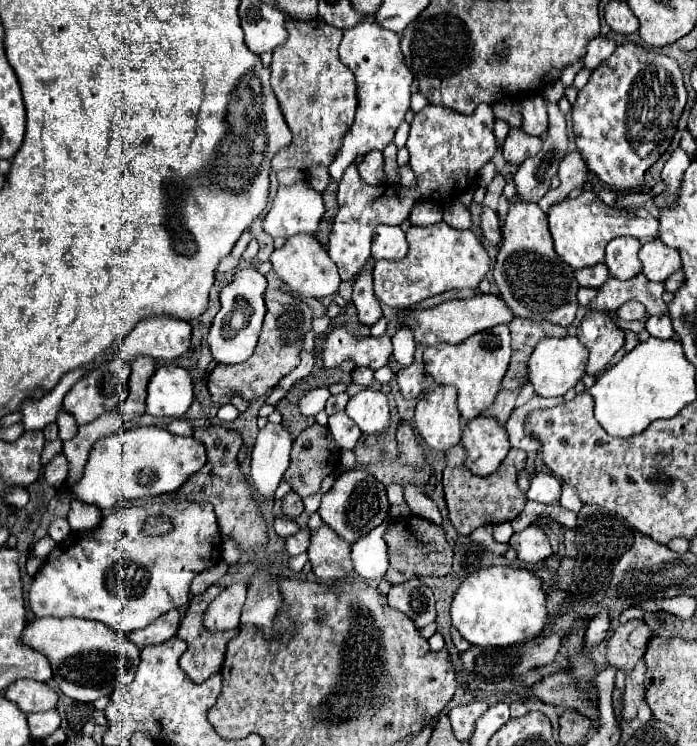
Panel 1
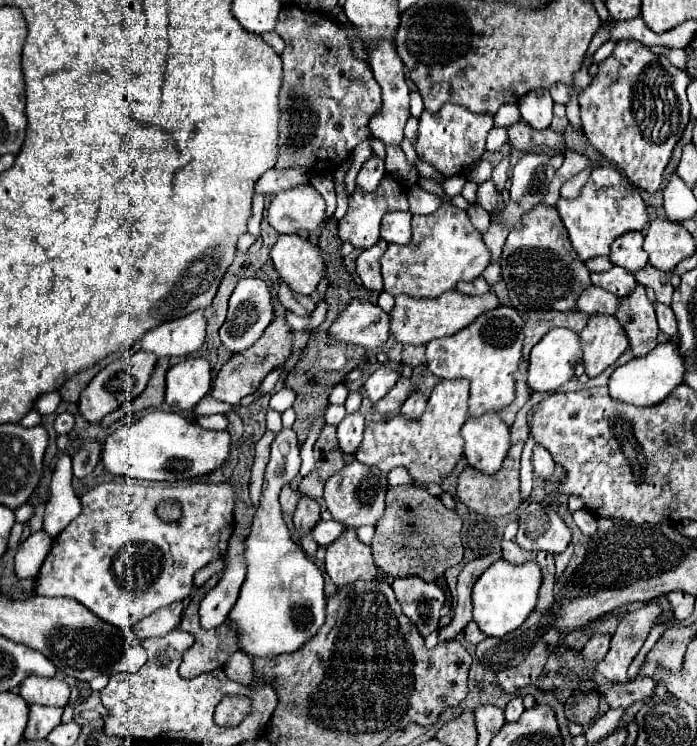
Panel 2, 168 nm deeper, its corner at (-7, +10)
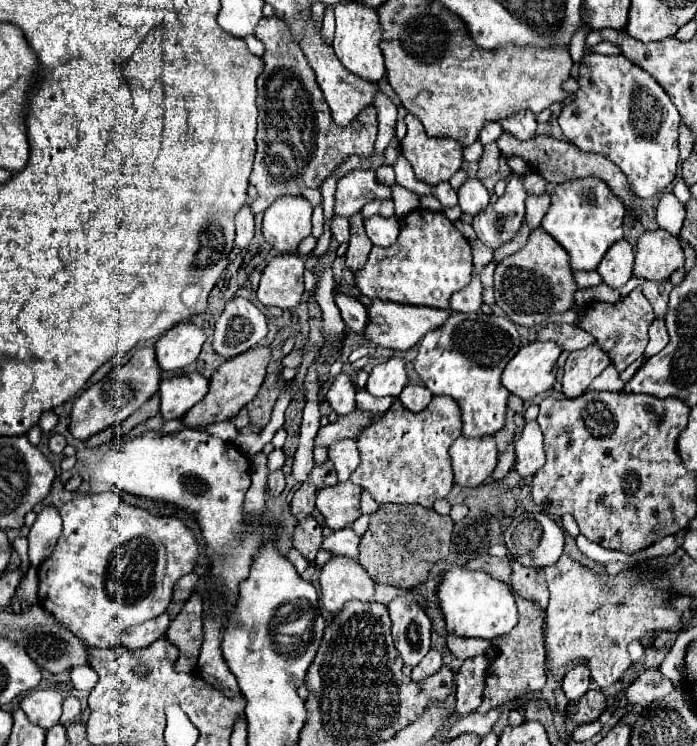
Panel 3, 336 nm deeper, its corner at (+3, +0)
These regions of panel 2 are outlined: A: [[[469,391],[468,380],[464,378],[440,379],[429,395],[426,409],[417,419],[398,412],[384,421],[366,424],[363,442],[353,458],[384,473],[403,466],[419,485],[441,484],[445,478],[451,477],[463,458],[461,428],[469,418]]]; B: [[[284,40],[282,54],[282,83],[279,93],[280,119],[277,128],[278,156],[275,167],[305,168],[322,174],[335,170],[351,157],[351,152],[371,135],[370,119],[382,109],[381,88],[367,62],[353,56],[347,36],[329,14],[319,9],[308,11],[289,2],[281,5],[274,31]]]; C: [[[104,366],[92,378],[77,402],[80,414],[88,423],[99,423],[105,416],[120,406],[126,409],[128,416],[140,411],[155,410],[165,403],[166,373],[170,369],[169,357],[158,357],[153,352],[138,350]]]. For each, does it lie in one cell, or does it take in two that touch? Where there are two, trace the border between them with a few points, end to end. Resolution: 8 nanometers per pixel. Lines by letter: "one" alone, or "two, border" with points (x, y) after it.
A: one
B: one
C: two, border (159, 357), (152, 369), (147, 385), (134, 399), (123, 406)

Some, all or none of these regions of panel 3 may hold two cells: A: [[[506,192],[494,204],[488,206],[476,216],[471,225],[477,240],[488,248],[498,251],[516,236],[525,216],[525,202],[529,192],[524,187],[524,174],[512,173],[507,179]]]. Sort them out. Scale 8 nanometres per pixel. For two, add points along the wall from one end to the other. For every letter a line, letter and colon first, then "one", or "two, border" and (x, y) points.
A: one

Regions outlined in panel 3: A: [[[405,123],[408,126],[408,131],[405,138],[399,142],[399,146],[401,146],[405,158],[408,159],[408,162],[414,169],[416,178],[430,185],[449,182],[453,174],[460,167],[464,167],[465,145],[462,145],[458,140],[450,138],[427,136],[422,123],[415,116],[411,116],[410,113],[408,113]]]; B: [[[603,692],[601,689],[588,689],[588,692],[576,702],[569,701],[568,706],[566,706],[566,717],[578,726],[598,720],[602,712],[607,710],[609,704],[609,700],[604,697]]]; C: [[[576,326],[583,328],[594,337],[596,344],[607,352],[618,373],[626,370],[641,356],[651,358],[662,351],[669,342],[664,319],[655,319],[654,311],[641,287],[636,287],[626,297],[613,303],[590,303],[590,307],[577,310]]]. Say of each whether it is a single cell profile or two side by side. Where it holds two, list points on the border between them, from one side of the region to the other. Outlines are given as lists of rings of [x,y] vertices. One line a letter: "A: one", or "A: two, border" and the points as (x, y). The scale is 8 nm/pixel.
A: one
B: one
C: two, border (655, 319), (649, 325), (648, 340), (643, 355)

